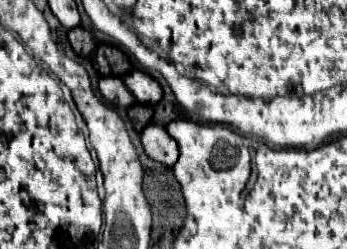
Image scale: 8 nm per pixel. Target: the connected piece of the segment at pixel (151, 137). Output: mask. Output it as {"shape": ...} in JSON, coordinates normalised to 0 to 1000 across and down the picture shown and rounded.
{"shape":[[[429,490],[424,514],[406,530],[406,570],[412,570],[412,594],[418,610],[441,635],[441,643],[458,643],[470,651],[476,667],[499,667],[516,635],[516,594],[510,594],[510,570],[487,546],[481,514],[464,506],[464,498],[447,498],[447,490]]]}

